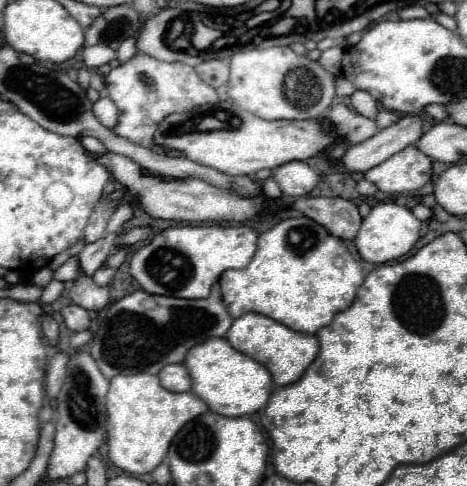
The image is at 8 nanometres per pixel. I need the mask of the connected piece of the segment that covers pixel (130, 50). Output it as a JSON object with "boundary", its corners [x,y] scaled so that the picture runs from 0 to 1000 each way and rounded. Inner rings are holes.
{"boundary":[[[272,76],[263,88],[259,88],[259,97],[251,101],[251,126],[255,130],[268,130],[268,126],[276,126],[289,109],[293,109],[293,97],[289,97],[289,76]]]}

